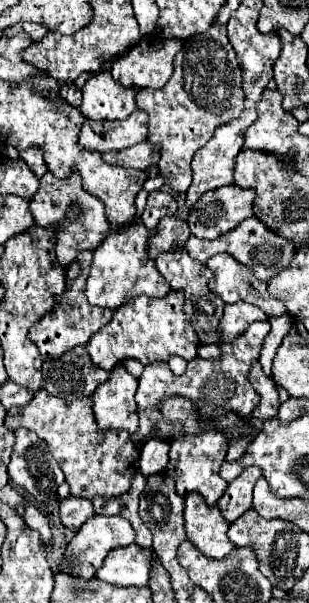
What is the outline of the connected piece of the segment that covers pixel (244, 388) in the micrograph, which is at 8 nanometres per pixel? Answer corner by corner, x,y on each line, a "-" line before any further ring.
269,321
253,323
235,341
221,343
223,357
219,361
205,361
201,357
195,357
193,361
187,363
187,371
183,375
173,375
173,371
169,369
169,365
165,361
155,361
155,363
147,365
143,375
139,377
139,389
135,395
139,413
141,413
139,433
135,433
135,437
131,437
135,441
135,445
143,445
145,441
149,441
153,437
159,437
165,441
173,439
173,433
169,431
171,425
167,425
165,421
159,421
159,411
157,411
157,403
167,395
191,397
191,401
195,401
199,405
199,411
203,413
205,419
223,415
223,411
235,411
235,413
241,413
241,417
249,417
253,413
253,409
259,405
259,393
253,389
253,385
249,381
249,371
251,371
251,363
255,363
261,357
261,347
263,347
269,331
271,331

